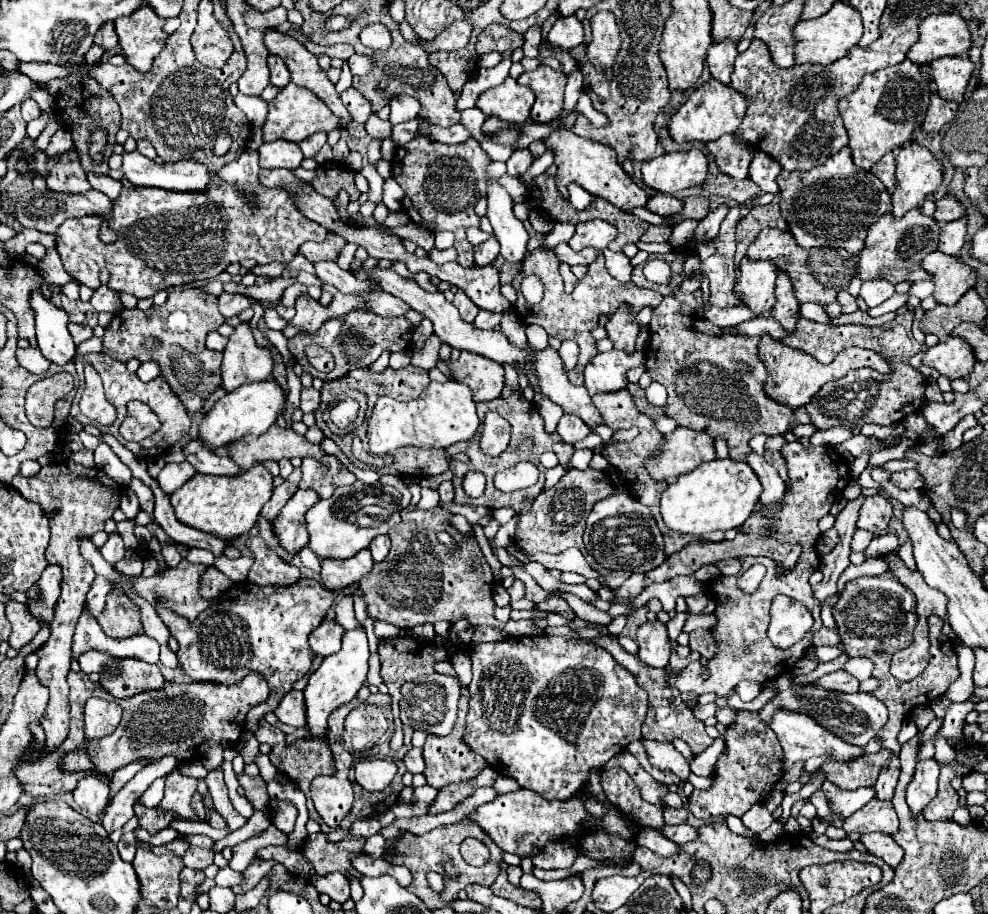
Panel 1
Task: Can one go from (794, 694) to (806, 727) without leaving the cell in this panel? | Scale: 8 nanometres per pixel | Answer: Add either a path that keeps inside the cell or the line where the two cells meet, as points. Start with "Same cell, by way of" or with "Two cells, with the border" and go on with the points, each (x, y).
Two cells, with the border (773, 717), (776, 710), (792, 710), (797, 713), (808, 714), (809, 717), (813, 718), (813, 721), (828, 729), (833, 735)

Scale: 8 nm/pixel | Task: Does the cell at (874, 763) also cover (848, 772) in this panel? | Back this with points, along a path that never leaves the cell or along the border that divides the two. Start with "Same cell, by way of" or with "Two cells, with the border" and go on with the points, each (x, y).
Same cell, by way of (859, 768)

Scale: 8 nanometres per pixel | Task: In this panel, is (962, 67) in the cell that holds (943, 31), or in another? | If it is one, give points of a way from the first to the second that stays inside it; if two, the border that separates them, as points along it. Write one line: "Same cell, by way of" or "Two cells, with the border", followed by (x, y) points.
Two cells, with the border (930, 64), (930, 62), (936, 61), (937, 59), (942, 59), (946, 56), (956, 57), (967, 55)

